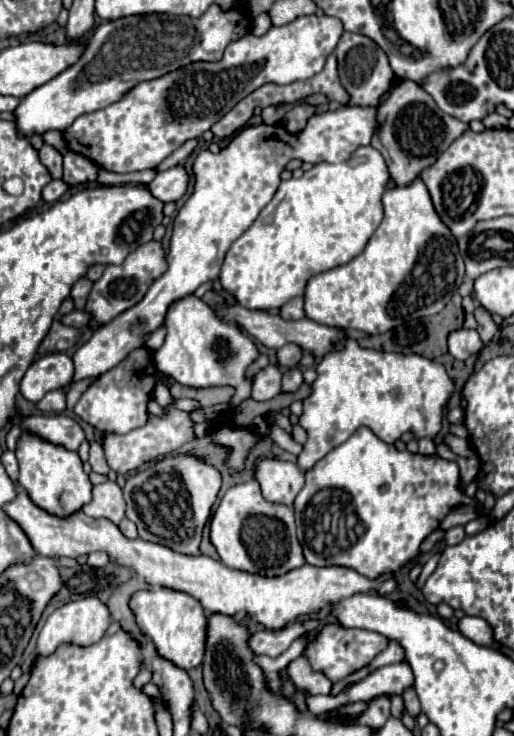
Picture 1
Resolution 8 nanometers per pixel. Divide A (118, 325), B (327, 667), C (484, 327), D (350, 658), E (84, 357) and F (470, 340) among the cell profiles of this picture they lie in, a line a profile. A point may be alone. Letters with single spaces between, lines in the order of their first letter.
A E
B D
C
F

